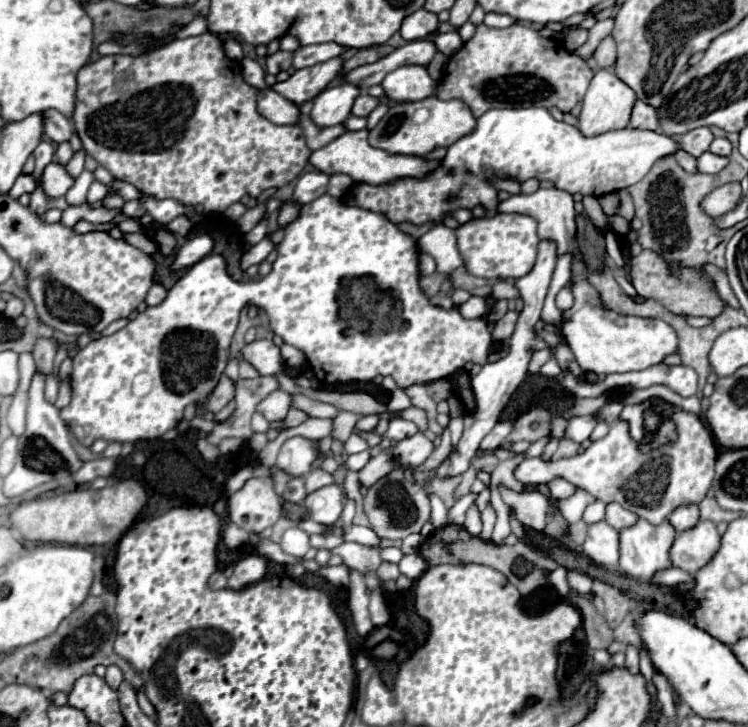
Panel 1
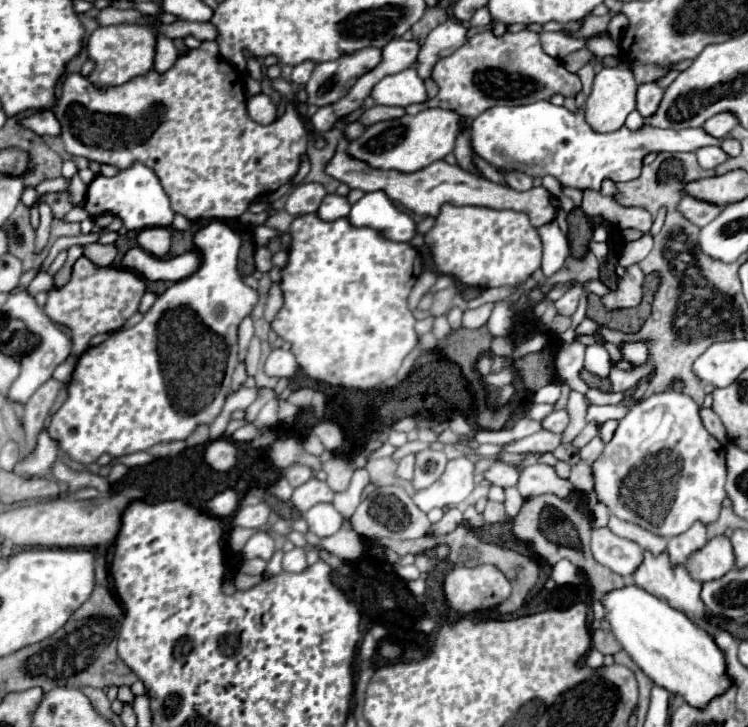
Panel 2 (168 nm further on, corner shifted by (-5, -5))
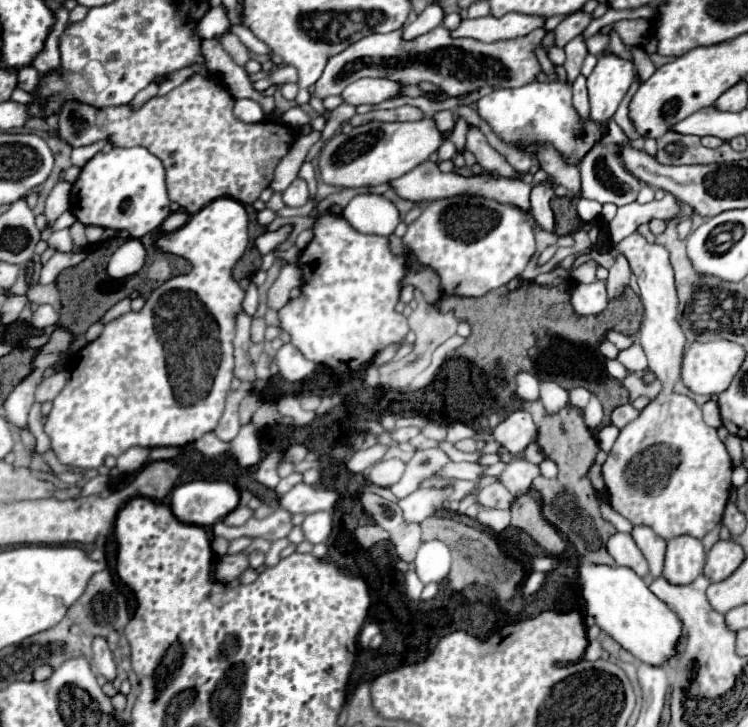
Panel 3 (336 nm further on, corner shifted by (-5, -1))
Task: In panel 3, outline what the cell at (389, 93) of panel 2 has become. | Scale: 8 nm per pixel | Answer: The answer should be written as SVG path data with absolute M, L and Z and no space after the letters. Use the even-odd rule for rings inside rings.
M361 78L353 84L349 84L343 92L341 98L345 104L351 106L359 106L359 104L379 104L391 96L395 96L399 92L401 84L399 82L391 82L385 78Z

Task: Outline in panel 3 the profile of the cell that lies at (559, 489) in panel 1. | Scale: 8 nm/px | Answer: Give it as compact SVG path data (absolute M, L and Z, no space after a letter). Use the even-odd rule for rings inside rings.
M519 460L519 462L509 462L505 466L505 470L497 476L497 480L513 496L521 496L521 494L527 494L535 476L539 476L539 466L531 464L531 462L525 462L525 460Z

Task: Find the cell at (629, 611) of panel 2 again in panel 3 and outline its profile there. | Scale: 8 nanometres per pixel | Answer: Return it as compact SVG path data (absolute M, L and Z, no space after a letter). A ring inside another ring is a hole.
M579 564L579 586L585 600L585 610L595 618L597 626L617 640L625 650L629 650L637 660L661 666L673 656L683 630L681 620L673 610L665 606L647 586L627 566L607 566L607 564Z

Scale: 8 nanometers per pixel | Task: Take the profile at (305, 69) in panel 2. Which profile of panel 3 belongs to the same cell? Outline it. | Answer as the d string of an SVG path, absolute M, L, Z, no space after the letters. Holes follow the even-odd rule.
M283 66L283 68L273 70L269 76L257 80L257 82L253 84L253 88L259 90L259 92L265 92L265 90L271 88L271 86L283 86L283 84L287 84L287 82L297 82L297 70L295 70L293 66Z

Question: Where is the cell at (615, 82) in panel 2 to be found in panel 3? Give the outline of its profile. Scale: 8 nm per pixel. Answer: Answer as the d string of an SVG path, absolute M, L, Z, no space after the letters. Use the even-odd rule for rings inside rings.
M603 54L597 60L597 66L587 78L589 104L591 104L591 120L597 124L607 122L623 96L627 94L635 76L635 68L631 60L619 58L615 54Z

